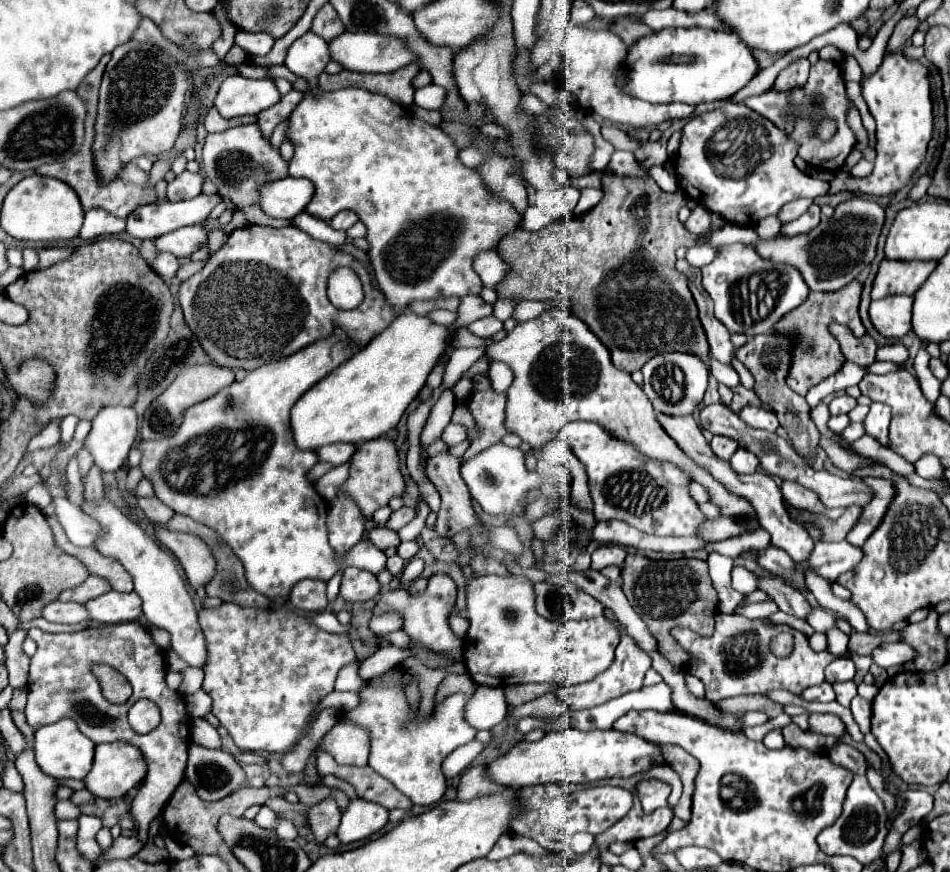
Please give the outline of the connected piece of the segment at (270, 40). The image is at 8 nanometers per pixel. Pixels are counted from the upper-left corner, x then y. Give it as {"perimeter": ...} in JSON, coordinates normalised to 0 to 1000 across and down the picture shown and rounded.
{"perimeter":[[[251,34],[247,40],[247,50],[253,52],[261,62],[278,64],[284,60],[289,45],[281,38],[261,38]]]}

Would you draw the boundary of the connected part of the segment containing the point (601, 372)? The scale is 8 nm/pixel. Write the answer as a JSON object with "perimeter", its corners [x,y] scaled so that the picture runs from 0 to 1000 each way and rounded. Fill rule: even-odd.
{"perimeter":[[[581,352],[564,366],[545,370],[528,391],[512,398],[512,409],[516,414],[533,416],[541,428],[541,437],[533,453],[537,458],[533,462],[533,490],[549,506],[560,510],[560,490],[562,497],[566,497],[564,510],[585,501],[577,499],[577,503],[573,503],[573,497],[581,494],[581,487],[577,487],[579,462],[579,478],[581,474],[587,478],[587,492],[600,483],[629,485],[644,501],[667,510],[678,524],[703,529],[724,542],[728,552],[735,552],[745,563],[747,577],[758,581],[760,593],[771,593],[777,597],[787,597],[787,593],[794,597],[798,595],[787,572],[766,563],[758,552],[749,547],[745,538],[731,531],[716,515],[716,510],[693,485],[691,471],[678,453],[676,444],[672,444],[659,425],[653,425],[644,419],[640,400],[629,391],[619,373],[615,373],[598,354]]]}

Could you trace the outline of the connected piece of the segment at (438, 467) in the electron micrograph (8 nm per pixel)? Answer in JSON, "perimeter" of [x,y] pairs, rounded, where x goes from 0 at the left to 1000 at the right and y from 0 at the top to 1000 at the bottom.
{"perimeter":[[[465,517],[459,524],[451,524],[448,542],[465,570],[465,581],[461,586],[461,597],[459,597],[459,611],[463,616],[478,616],[478,611],[499,604],[503,595],[497,584],[497,572],[493,570],[493,558],[484,547],[484,526],[478,524],[474,517]]]}

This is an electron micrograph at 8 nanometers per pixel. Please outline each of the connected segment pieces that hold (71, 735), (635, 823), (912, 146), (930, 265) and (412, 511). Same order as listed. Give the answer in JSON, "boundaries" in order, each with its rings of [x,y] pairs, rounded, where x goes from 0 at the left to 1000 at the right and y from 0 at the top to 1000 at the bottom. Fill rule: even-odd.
{"boundaries":[[[[65,825],[55,831],[46,831],[46,834],[38,836],[34,859],[38,864],[40,880],[53,891],[55,891],[55,882],[72,882],[74,893],[88,893],[93,889],[93,884],[97,880],[97,870],[99,870],[99,852],[93,850],[93,845],[88,845],[84,841],[80,829],[72,827],[72,825]]],[[[667,914],[667,925],[663,928],[663,932],[657,939],[648,942],[642,951],[632,955],[627,960],[627,969],[640,971],[642,967],[648,967],[648,964],[665,967],[665,964],[672,964],[678,960],[686,960],[686,958],[697,955],[705,942],[707,942],[707,928],[695,925],[691,930],[686,930],[684,935],[678,935],[672,916]]],[[[949,61],[933,63],[924,81],[916,91],[907,91],[907,109],[914,118],[918,134],[922,136],[922,185],[920,196],[914,203],[899,203],[886,198],[886,194],[874,208],[872,221],[909,221],[909,224],[939,224],[954,213],[966,192],[975,182],[977,164],[983,153],[983,130],[981,130],[981,109],[979,109],[979,88],[981,81],[964,68],[956,68]]],[[[928,299],[920,320],[918,343],[933,338],[962,338],[964,331],[983,311],[983,299]]],[[[440,579],[438,581],[423,581],[423,584],[419,584],[419,586],[413,588],[413,593],[408,595],[406,604],[413,607],[413,609],[419,609],[421,604],[429,602],[438,591],[440,591]]]]}

